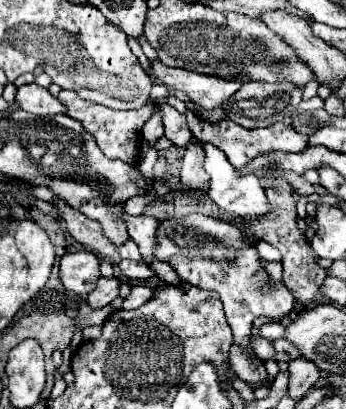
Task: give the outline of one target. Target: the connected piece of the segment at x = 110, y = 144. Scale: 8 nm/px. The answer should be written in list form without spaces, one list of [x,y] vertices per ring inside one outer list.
[[[61,90],[57,98],[67,106],[67,116],[79,120],[83,124],[83,128],[89,134],[95,136],[99,148],[103,150],[103,154],[107,158],[119,158],[119,160],[123,160],[127,164],[133,164],[133,166],[139,164],[139,160],[141,160],[141,154],[139,154],[141,128],[143,128],[145,120],[149,120],[149,116],[153,114],[153,106],[151,104],[145,104],[145,108],[139,108],[139,110],[115,110],[113,112],[107,106],[101,106],[101,104],[91,102],[91,100],[79,98],[71,90]]]

